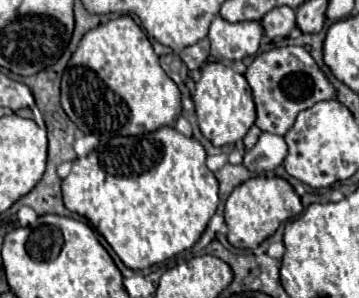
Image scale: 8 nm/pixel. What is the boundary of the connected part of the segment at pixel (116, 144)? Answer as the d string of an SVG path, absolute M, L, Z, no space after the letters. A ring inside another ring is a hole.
M172 126L142 136L116 136L106 146L98 146L88 156L72 162L72 172L62 180L64 204L68 210L84 216L128 268L142 270L192 248L206 230L218 206L218 182L204 162L206 150L202 144L176 132Z

